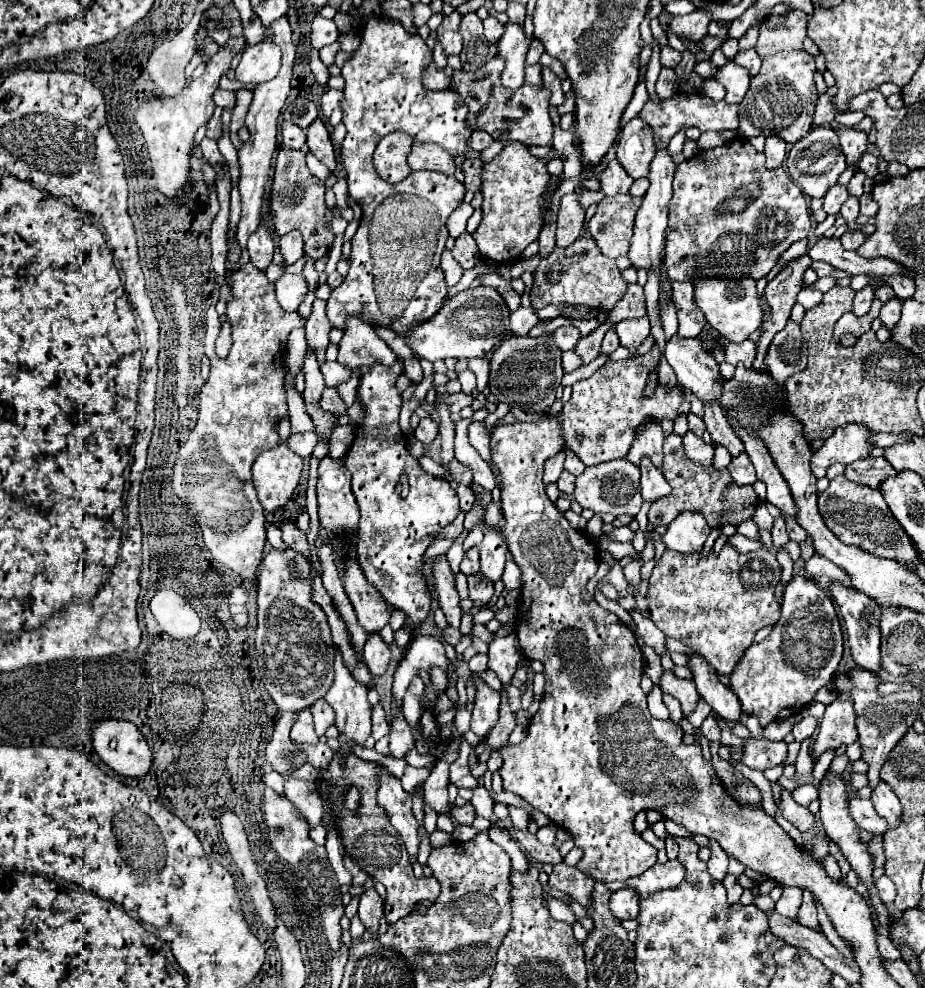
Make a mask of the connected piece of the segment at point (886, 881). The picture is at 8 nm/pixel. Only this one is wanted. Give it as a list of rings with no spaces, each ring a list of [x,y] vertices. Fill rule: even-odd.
[[[882,876],[880,880],[876,880],[876,890],[878,890],[878,896],[880,900],[886,904],[886,906],[892,906],[894,902],[894,896],[896,896],[896,890],[894,890],[894,884],[888,876]]]

